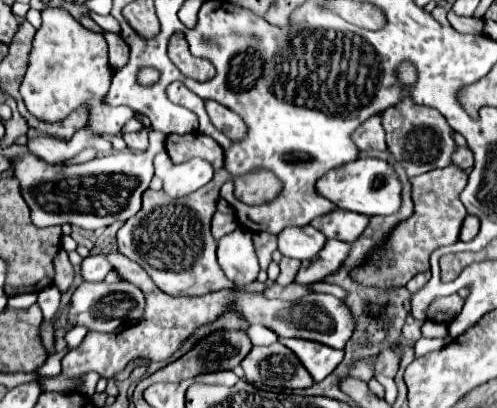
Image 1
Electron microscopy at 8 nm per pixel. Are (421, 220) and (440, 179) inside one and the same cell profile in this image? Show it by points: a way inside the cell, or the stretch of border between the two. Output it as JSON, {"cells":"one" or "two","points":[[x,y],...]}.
{"cells":"one","points":[[440,204]]}

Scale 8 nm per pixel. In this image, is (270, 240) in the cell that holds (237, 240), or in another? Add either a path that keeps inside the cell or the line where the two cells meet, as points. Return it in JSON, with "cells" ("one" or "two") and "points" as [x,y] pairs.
{"cells":"two","points":[[253,232],[252,240],[255,247],[255,251],[257,251],[257,256],[259,259],[261,269]]}

